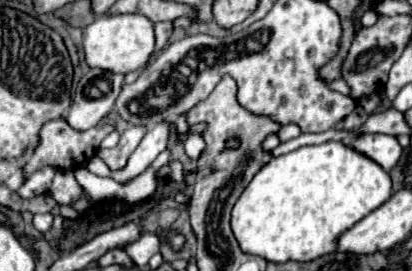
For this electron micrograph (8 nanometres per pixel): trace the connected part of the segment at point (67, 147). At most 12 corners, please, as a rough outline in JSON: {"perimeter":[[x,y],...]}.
{"perimeter":[[47,122],[23,166],[29,178],[45,166],[75,170],[99,150],[111,124],[75,132]]}

